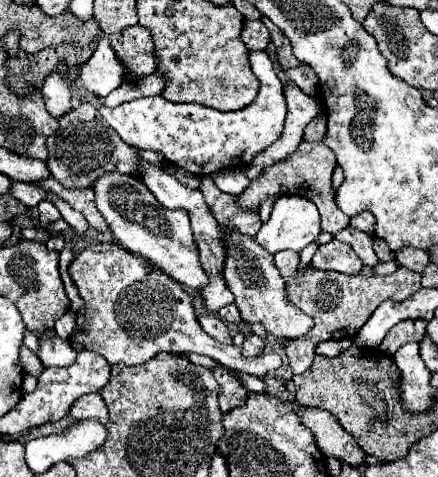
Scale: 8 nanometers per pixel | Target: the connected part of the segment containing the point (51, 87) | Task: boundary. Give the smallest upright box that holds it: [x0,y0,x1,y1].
[42,72,70,118]

